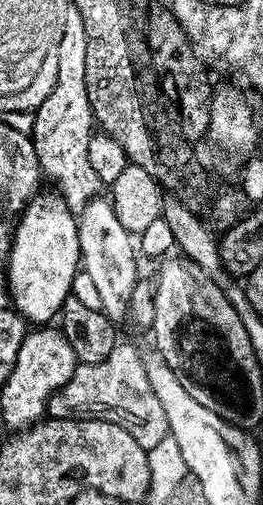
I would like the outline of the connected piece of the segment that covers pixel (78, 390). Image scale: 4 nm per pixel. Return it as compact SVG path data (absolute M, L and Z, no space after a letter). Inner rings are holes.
M116 344L109 359L101 363L76 364L69 383L65 383L65 387L47 401L47 413L51 415L58 414L60 410L67 415L91 415L99 411L95 409L104 409L106 420L123 425L143 449L157 447L157 443L169 435L164 408L149 385L143 358L139 353L135 354L131 345Z

